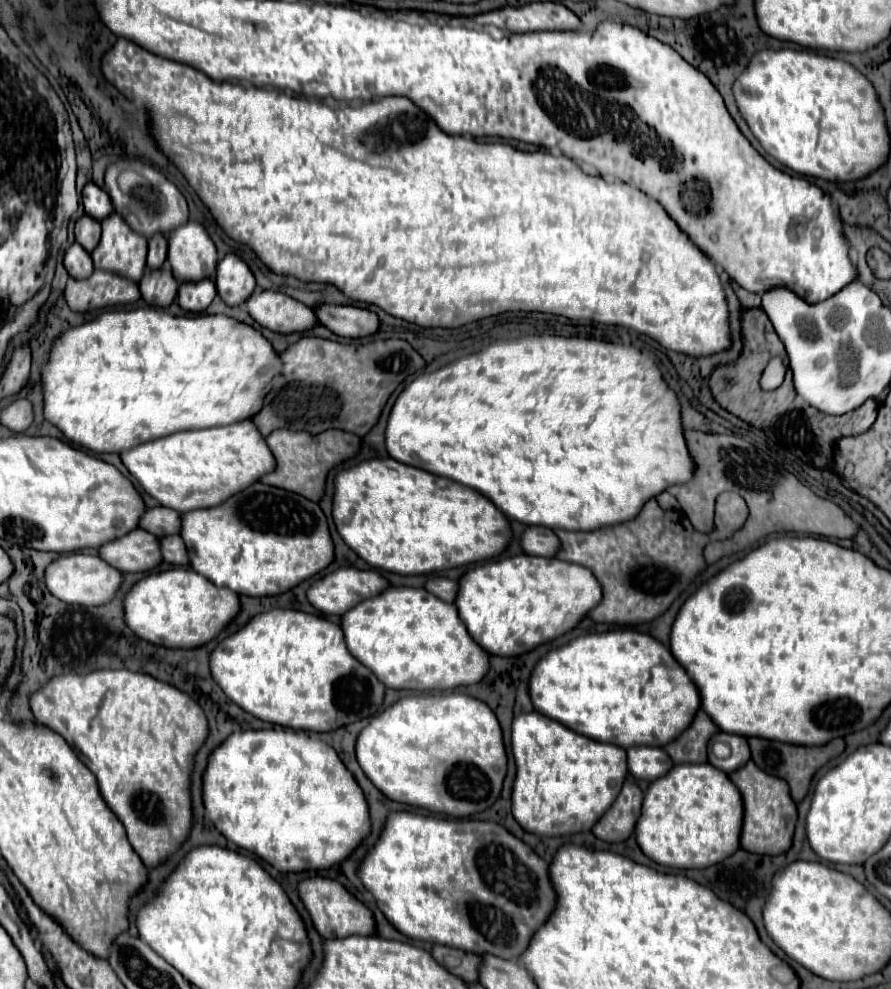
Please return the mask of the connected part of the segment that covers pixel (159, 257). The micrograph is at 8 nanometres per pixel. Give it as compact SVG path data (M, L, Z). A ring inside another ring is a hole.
M154 235L148 241L148 267L162 267L166 263L168 241L164 235Z

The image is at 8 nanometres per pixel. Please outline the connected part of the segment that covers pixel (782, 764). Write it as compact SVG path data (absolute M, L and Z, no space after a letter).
M754 737L754 739L750 739L750 749L752 749L752 761L762 771L788 781L792 799L796 803L800 803L808 795L810 781L816 775L816 771L822 769L830 759L838 757L846 749L846 743L844 743L844 739L832 739L830 743L820 745L820 747L800 747L800 745L786 745L786 743L780 743L780 741L768 741L768 739L756 739Z

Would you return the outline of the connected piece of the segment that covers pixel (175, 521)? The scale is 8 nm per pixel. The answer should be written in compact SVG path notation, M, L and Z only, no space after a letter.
M154 507L144 513L140 527L158 535L158 537L178 535L178 531L182 527L182 515L168 507Z

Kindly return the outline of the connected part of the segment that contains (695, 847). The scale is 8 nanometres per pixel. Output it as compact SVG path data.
M676 765L668 775L650 783L636 825L636 841L654 863L678 869L706 869L728 859L734 849L740 849L740 829L742 795L738 795L738 787L734 787L730 777L712 765Z

